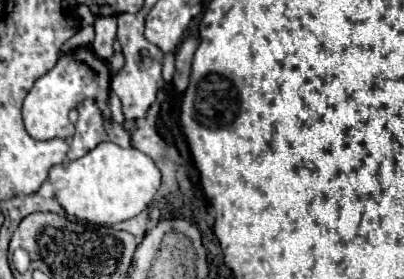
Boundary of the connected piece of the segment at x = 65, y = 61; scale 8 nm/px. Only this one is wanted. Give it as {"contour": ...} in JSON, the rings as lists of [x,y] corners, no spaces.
{"contour":[[[76,48],[72,52],[62,54],[58,64],[48,74],[44,74],[40,80],[36,80],[36,84],[32,86],[32,90],[28,92],[28,96],[24,100],[22,116],[24,116],[24,126],[26,126],[28,134],[34,140],[52,140],[52,138],[68,140],[68,138],[72,138],[74,126],[68,120],[68,112],[72,108],[76,108],[76,104],[80,100],[88,98],[96,102],[107,119],[110,118],[110,78],[112,78],[112,72],[110,72],[108,62],[98,58],[88,48]]]}

